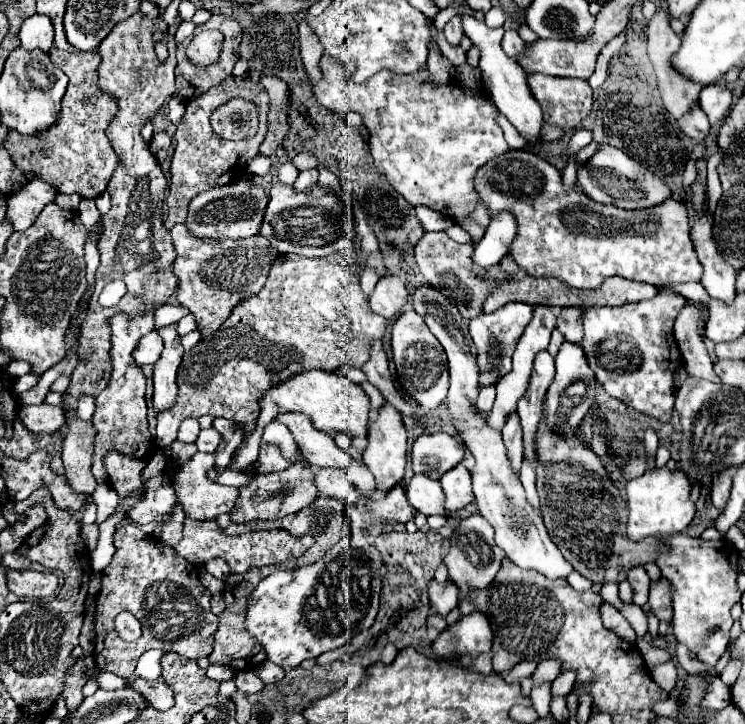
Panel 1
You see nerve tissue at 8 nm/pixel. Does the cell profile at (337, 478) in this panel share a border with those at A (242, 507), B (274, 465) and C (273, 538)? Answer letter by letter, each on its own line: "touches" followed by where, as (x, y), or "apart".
A: touches (314, 483)
B: apart
C: apart

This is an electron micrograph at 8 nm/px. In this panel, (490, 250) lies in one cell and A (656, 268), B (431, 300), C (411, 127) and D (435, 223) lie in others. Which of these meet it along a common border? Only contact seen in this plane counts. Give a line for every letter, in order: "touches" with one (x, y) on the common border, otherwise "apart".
A: touches (515, 225)
B: apart
C: touches (481, 237)
D: apart

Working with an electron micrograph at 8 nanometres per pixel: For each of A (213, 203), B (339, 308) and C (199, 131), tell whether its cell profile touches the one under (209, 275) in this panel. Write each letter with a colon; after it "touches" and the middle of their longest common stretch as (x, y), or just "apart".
A: touches (216, 239)
B: touches (245, 298)
C: touches (176, 224)

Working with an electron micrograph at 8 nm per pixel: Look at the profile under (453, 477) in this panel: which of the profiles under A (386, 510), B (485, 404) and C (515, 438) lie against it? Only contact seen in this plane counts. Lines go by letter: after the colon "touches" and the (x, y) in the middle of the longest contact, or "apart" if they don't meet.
A: apart
B: apart
C: apart

